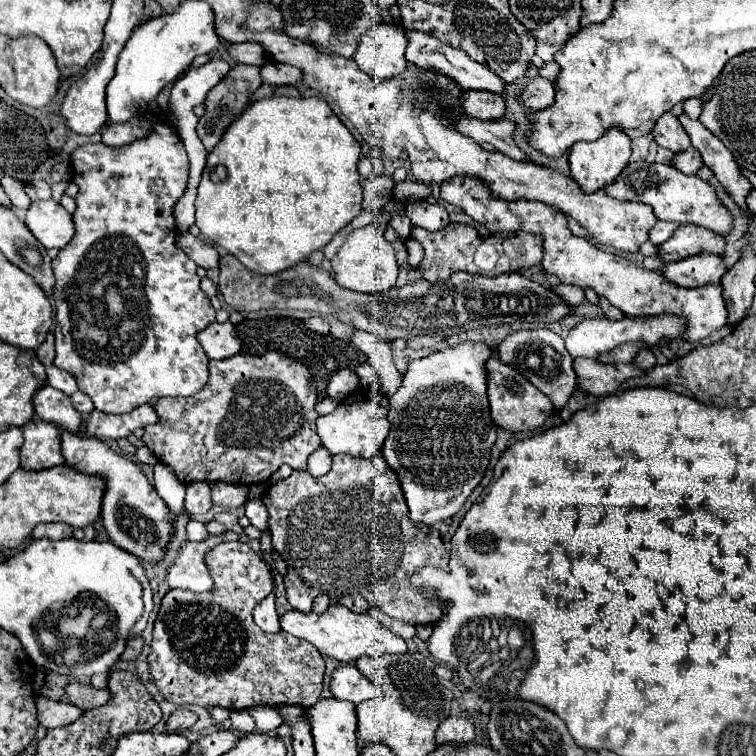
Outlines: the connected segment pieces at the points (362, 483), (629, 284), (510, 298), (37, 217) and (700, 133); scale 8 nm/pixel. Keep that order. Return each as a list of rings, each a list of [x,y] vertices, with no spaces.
[[[337,454],[333,456],[333,468],[321,476],[321,478],[313,478],[309,472],[293,472],[289,478],[285,480],[279,480],[275,484],[271,484],[263,496],[263,502],[271,514],[271,536],[273,536],[273,548],[281,554],[281,558],[287,562],[287,576],[285,576],[285,586],[287,586],[287,600],[289,604],[299,610],[299,612],[309,612],[311,610],[311,602],[315,596],[319,594],[329,594],[333,598],[333,602],[337,602],[339,596],[343,594],[361,594],[365,596],[371,604],[375,604],[377,608],[381,608],[387,616],[391,618],[397,618],[397,620],[403,620],[403,622],[409,622],[409,624],[437,624],[443,616],[443,604],[441,600],[433,598],[433,596],[425,596],[425,594],[419,594],[415,592],[415,588],[411,586],[411,576],[415,574],[417,568],[421,566],[437,566],[437,568],[447,568],[449,564],[449,552],[441,540],[441,534],[437,528],[433,526],[427,526],[427,524],[411,524],[409,520],[409,506],[405,504],[405,498],[403,498],[403,492],[401,492],[401,484],[397,480],[397,474],[385,464],[385,458],[353,458],[353,456],[347,456],[347,454]]]
[[[455,176],[447,182],[441,184],[441,198],[447,200],[449,204],[461,208],[465,214],[469,214],[475,222],[479,222],[481,226],[485,226],[491,234],[493,232],[505,232],[505,230],[527,230],[533,234],[541,234],[543,236],[543,266],[549,274],[557,276],[561,282],[565,284],[577,284],[581,288],[593,288],[599,296],[607,298],[613,306],[617,306],[625,316],[655,316],[655,314],[663,314],[663,312],[673,312],[673,314],[683,314],[689,318],[689,330],[683,336],[683,340],[703,340],[707,338],[711,332],[719,330],[725,326],[727,322],[727,308],[725,308],[725,300],[723,300],[723,292],[719,284],[707,284],[705,288],[677,288],[677,284],[669,284],[669,280],[665,280],[661,276],[661,272],[653,272],[653,270],[645,270],[641,266],[637,266],[635,262],[627,260],[623,254],[613,254],[613,252],[605,252],[599,250],[595,244],[591,244],[587,238],[579,238],[573,236],[571,230],[567,228],[567,218],[561,210],[547,206],[543,202],[535,202],[535,200],[501,200],[495,198],[489,190],[487,184],[475,176]]]
[[[231,254],[221,256],[219,260],[219,292],[223,294],[223,300],[239,312],[253,312],[261,308],[293,308],[317,312],[321,316],[331,314],[343,324],[349,324],[357,330],[373,332],[385,340],[407,340],[417,334],[471,338],[471,334],[489,324],[489,316],[501,316],[501,320],[503,316],[507,316],[507,320],[515,322],[515,326],[511,324],[513,330],[523,330],[529,326],[545,326],[549,322],[557,322],[565,316],[565,312],[569,312],[569,306],[551,288],[545,288],[517,272],[497,278],[455,272],[441,284],[417,280],[401,288],[391,288],[389,292],[363,294],[341,288],[329,272],[313,266],[309,260],[301,260],[285,272],[261,276],[257,272],[249,272]]]
[[[53,200],[31,202],[25,224],[45,248],[61,250],[71,242],[75,234],[71,214]]]
[[[681,114],[679,120],[691,138],[691,146],[699,150],[703,164],[707,164],[713,170],[715,178],[725,186],[725,190],[733,196],[733,200],[741,208],[747,208],[745,196],[751,192],[751,184],[741,176],[737,162],[721,144],[721,140],[715,138],[699,120],[691,120],[685,114]]]

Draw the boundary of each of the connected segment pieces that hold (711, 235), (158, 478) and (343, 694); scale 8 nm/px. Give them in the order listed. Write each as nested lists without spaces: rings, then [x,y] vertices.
[[[683,224],[673,232],[669,240],[657,246],[657,254],[663,262],[677,262],[695,256],[703,250],[711,254],[723,254],[723,248],[725,248],[725,238],[721,238],[719,234],[701,226]]]
[[[157,462],[155,464],[155,490],[159,492],[159,496],[167,502],[171,514],[177,518],[185,508],[183,508],[183,500],[185,500],[185,486],[173,476],[171,468]]]
[[[343,664],[333,670],[331,674],[331,686],[329,686],[333,698],[349,700],[353,704],[361,704],[373,696],[377,696],[379,688],[371,684],[363,672],[359,672],[353,664]]]

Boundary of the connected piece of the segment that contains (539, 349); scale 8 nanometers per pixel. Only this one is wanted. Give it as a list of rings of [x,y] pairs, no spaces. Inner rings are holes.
[[[547,328],[523,330],[523,332],[509,334],[497,346],[497,356],[501,362],[509,364],[511,368],[517,368],[517,372],[527,376],[527,380],[531,380],[551,400],[555,410],[561,410],[575,390],[577,376],[573,372],[573,358],[569,356],[569,352],[565,348],[563,338]]]

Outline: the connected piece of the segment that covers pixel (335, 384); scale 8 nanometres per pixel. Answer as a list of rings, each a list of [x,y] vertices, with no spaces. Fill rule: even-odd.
[[[341,368],[341,372],[337,372],[329,386],[327,386],[327,396],[329,398],[339,398],[343,400],[343,396],[355,392],[359,388],[359,376],[355,374],[355,370],[351,368]]]

